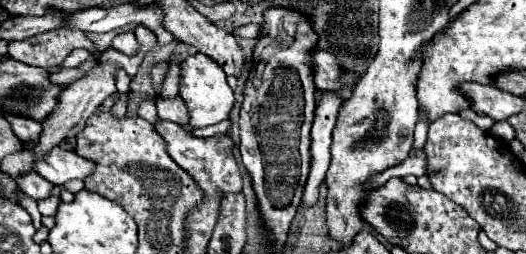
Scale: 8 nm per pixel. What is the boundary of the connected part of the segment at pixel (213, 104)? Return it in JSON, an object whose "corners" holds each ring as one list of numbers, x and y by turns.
{"corners":[[194,54,188,56,182,64,182,84,180,84,180,98,184,100,188,112,190,112,190,126,192,128,206,128,218,122,228,120,230,110,234,106,234,92,226,82,226,74,212,58,206,54]]}

